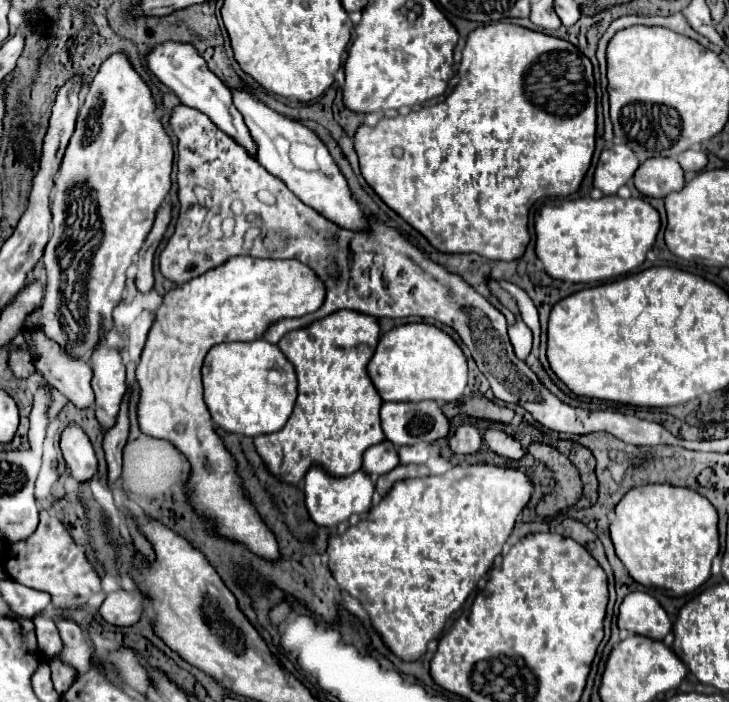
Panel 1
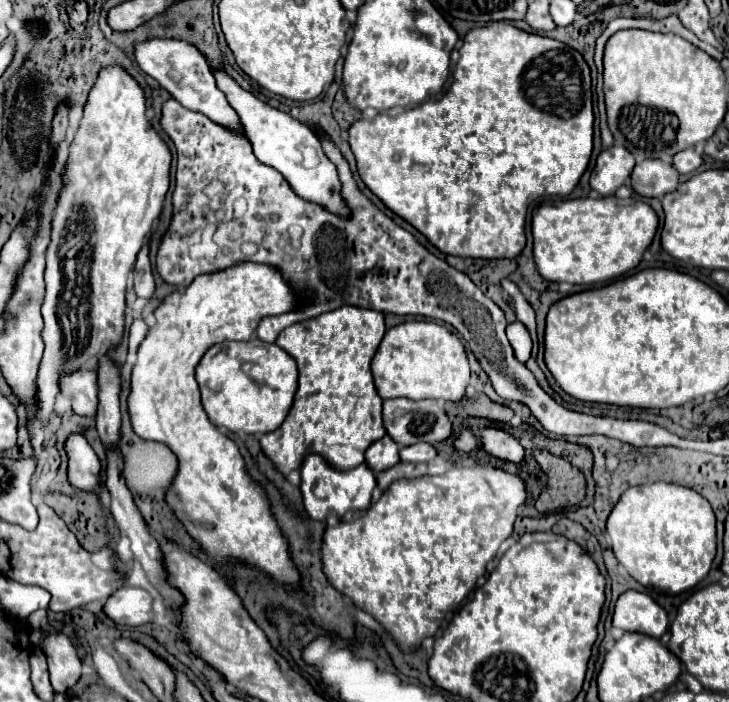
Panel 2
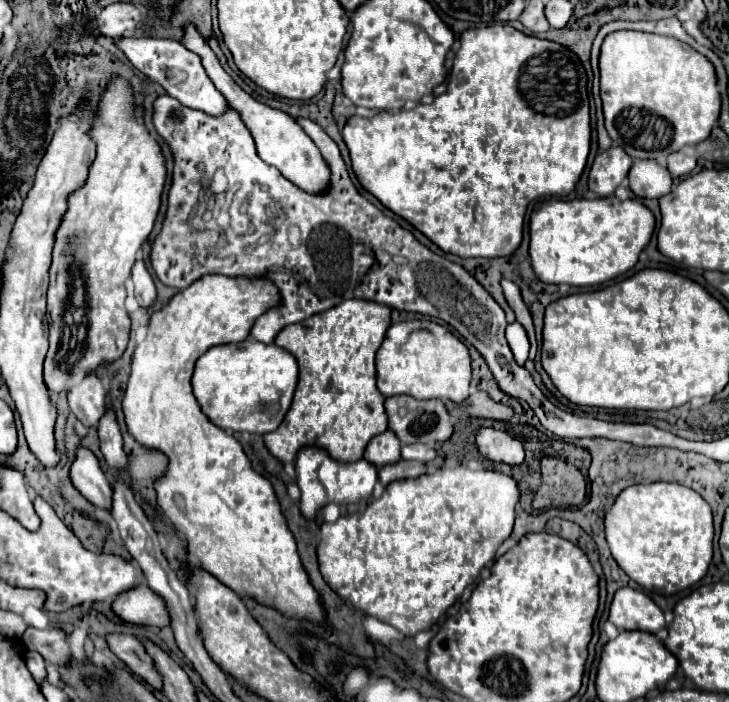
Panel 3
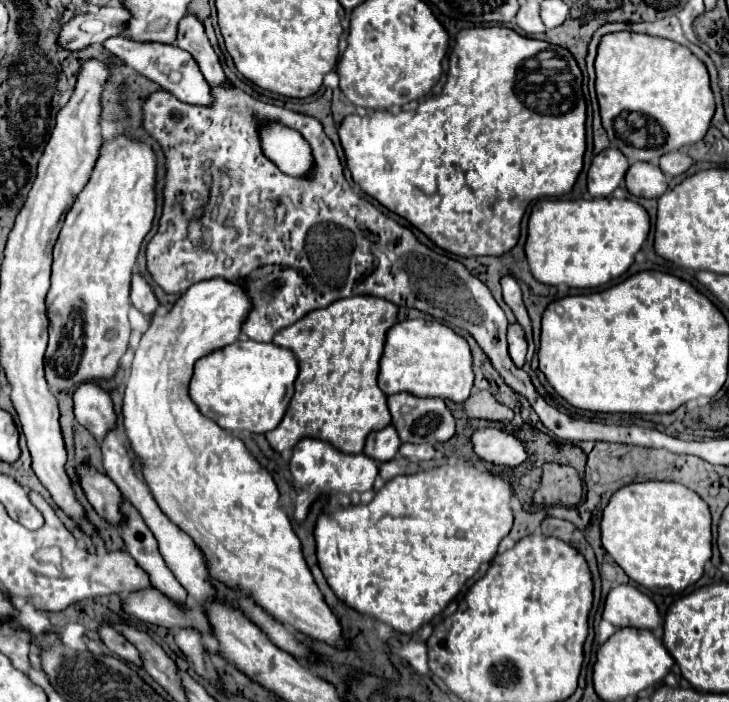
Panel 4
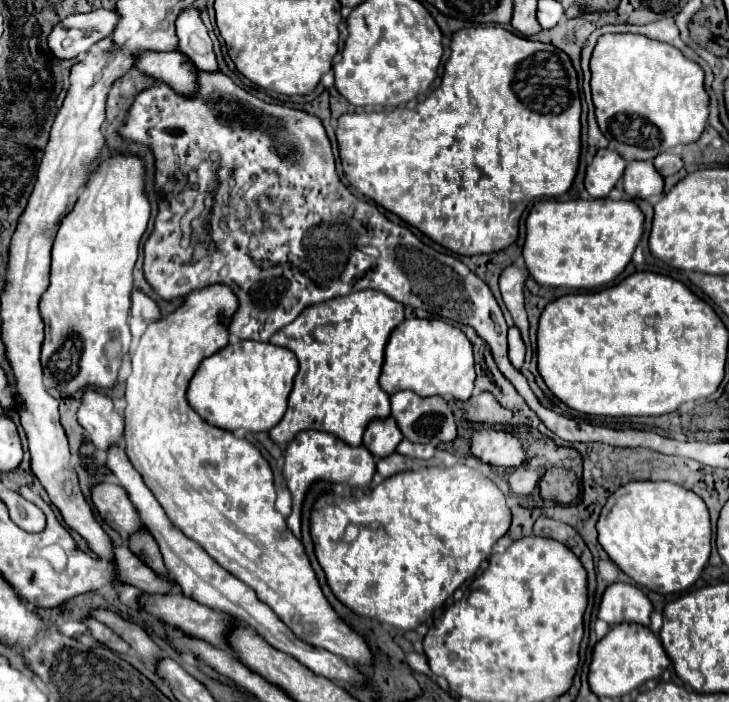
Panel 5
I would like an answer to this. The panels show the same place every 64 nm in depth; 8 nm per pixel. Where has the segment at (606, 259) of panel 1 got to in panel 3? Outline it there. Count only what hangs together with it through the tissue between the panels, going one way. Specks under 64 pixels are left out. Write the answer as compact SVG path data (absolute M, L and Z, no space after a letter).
M610 198L540 202L530 214L530 260L538 280L546 284L598 286L624 274L638 262L638 254L650 242L654 214L638 200Z

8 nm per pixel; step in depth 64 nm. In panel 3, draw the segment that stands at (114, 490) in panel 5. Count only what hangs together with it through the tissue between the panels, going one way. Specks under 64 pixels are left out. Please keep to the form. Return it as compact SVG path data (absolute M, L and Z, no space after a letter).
M78 450L70 468L70 478L88 502L100 510L108 510L108 504L112 504L112 484L108 484L108 476L100 470L100 464L90 450Z

